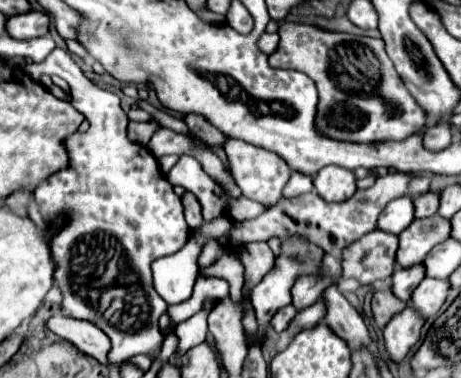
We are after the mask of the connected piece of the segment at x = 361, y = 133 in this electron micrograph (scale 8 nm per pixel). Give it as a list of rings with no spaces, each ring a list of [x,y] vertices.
[[[299,23],[281,25],[279,37],[279,47],[269,57],[269,63],[277,69],[303,71],[315,81],[319,89],[317,127],[323,135],[351,143],[399,141],[425,125],[425,111],[401,83],[381,39],[329,33]]]

